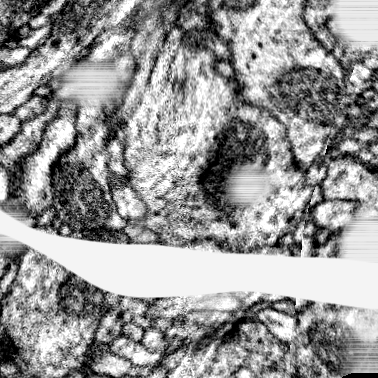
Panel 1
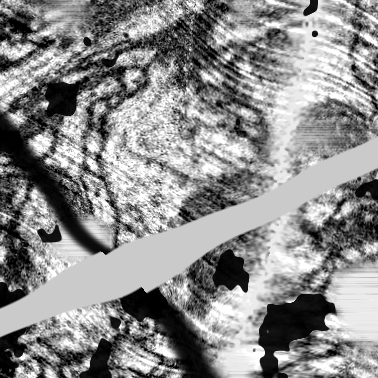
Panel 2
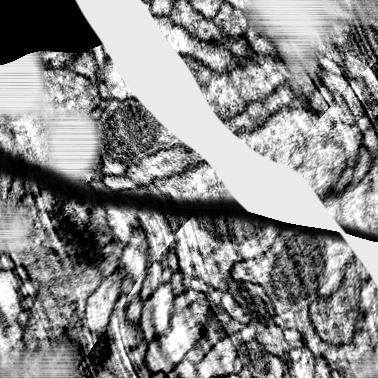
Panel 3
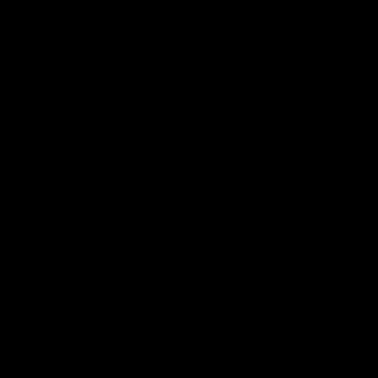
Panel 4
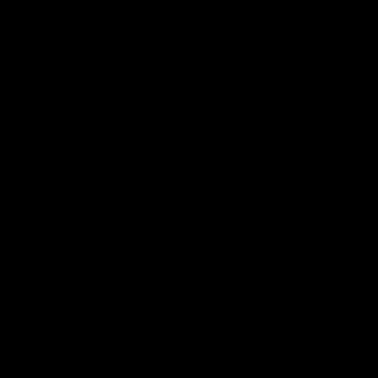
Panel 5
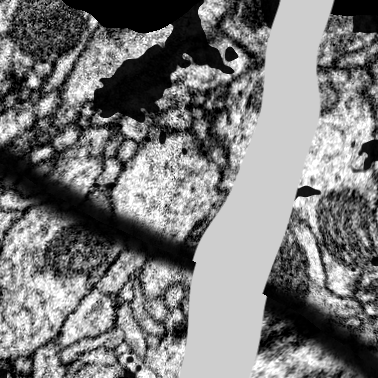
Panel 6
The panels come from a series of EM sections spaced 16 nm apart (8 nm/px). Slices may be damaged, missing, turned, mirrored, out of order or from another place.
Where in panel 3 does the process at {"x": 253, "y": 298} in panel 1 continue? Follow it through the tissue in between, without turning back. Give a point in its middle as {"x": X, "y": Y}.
{"x": 135, "y": 253}

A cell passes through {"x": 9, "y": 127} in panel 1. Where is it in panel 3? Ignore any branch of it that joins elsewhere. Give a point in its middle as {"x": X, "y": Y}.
{"x": 207, "y": 0}

